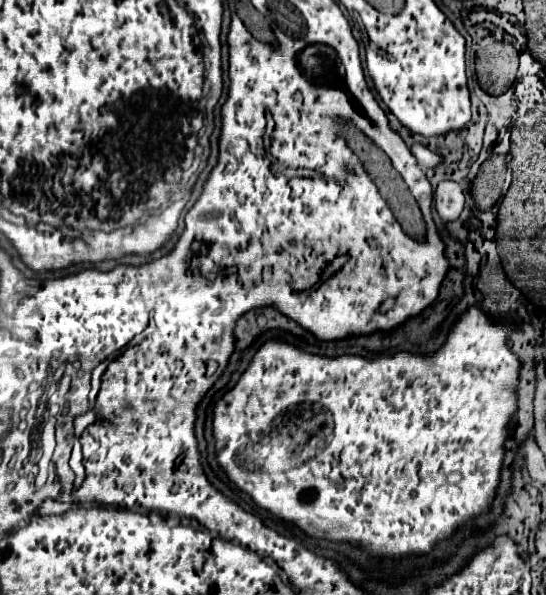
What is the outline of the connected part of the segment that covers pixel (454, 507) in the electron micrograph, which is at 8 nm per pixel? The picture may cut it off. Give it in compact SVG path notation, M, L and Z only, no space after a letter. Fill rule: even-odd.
M471 307L467 309L467 313L451 327L449 335L447 335L447 341L445 345L431 357L419 357L419 355L411 355L411 353L397 353L397 355L391 355L391 357L377 357L377 361L367 361L365 357L361 355L343 355L343 357L319 357L319 355L311 355L311 353L305 353L303 349L295 347L295 345L289 345L285 341L267 341L265 345L259 347L259 351L255 353L251 365L247 367L247 371L243 373L243 377L239 379L239 383L227 393L223 395L223 399L215 405L215 415L213 415L213 431L215 431L215 449L217 449L217 461L219 465L223 467L223 471L229 475L229 479L245 493L249 493L253 497L253 501L261 507L261 509L267 509L271 513L275 513L277 517L285 519L285 521L291 521L291 523L297 523L303 531L307 531L311 537L329 537L329 539L335 539L335 541L351 541L351 543L361 543L361 547L365 547L367 551L373 551L377 555L403 555L403 553L427 553L433 549L435 543L439 543L441 539L453 535L453 531L457 529L457 525L461 525L463 521L479 515L479 513L485 513L491 505L491 499L495 495L495 487L499 485L499 475L501 475L501 463L503 463L503 443L505 443L505 437L507 437L507 423L511 419L513 413L517 413L517 385L519 385L519 361L517 357L511 353L509 349L509 337L515 333L515 331L521 331L521 325L513 325L509 321L491 321L489 315L485 315L481 309L477 307ZM323 413L329 413L329 417L333 419L333 437L331 437L331 431L313 431L311 427L319 427L321 419L317 419L319 415Z

